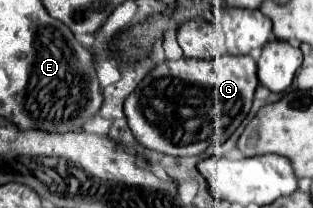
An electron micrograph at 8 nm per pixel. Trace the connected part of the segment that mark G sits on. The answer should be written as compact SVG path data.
M251 56L165 60L127 96L125 116L141 146L169 156L197 156L217 136L227 132L229 138L237 130L251 110L257 84L257 66Z

